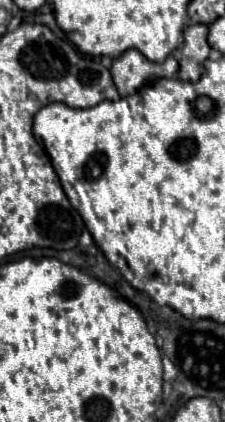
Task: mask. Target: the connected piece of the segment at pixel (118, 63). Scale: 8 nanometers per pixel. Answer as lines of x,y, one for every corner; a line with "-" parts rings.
128,49
122,55
118,55
112,61
110,69
114,85
122,97
132,95
134,91
138,91
138,87
144,87
154,79
174,77
176,71
178,71
178,61
172,55
162,63
154,63
136,49

